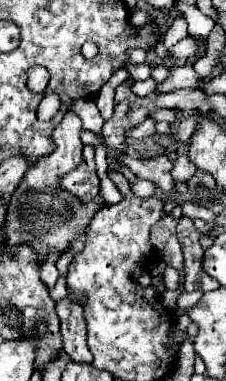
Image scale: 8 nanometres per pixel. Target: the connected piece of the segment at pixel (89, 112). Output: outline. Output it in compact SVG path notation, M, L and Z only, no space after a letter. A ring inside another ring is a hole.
M79 98L71 104L71 110L81 116L83 120L83 130L89 130L93 132L97 138L101 138L103 146L105 146L105 140L103 140L103 132L101 132L101 126L103 126L103 118L95 106L93 100L87 100L87 98Z

